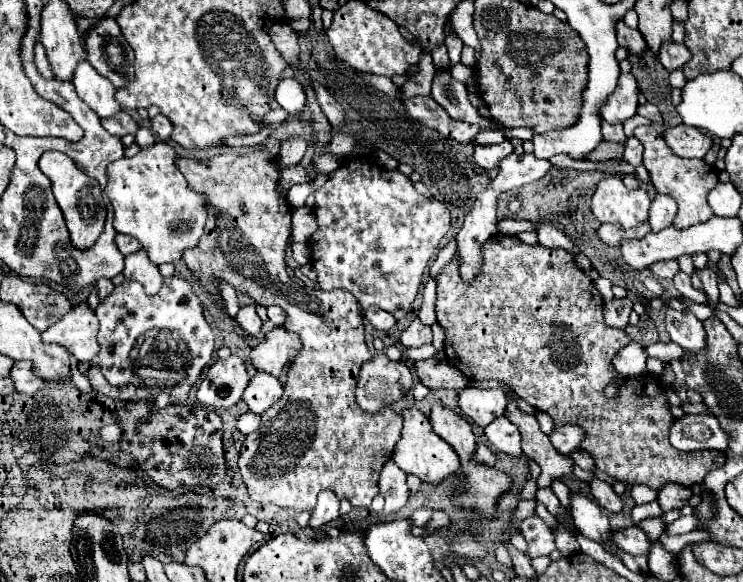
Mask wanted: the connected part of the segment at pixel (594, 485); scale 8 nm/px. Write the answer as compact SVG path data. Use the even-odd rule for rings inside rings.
M592 478L588 482L588 488L590 488L590 494L596 494L596 502L602 504L606 510L610 512L620 512L622 510L622 500L620 496L612 490L612 486L600 478Z

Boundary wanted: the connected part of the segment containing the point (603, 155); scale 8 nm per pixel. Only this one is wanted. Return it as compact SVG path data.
M598 144L596 150L588 156L588 160L606 160L606 158L622 158L624 144Z

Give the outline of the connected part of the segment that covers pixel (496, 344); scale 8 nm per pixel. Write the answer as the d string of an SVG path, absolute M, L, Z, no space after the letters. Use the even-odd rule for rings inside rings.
M498 234L494 236L490 242L484 244L484 268L482 268L482 274L472 282L472 284L466 284L462 282L462 278L458 276L458 260L452 260L448 266L444 266L444 270L440 272L438 276L438 300L436 300L436 318L438 318L438 324L444 328L444 334L446 334L446 340L444 340L444 352L446 352L446 360L456 366L466 378L470 380L500 380L504 382L506 386L510 386L522 400L526 400L528 404L532 404L536 410L540 412L548 412L554 420L556 426L562 426L562 424L578 424L580 428L584 428L586 432L586 438L584 442L580 444L580 448L588 450L590 454L594 454L594 462L596 462L596 468L606 472L610 478L614 480L620 480L620 482L628 482L630 486L634 484L646 484L654 490L660 490L666 482L678 482L682 486L690 486L690 484L702 484L704 476L714 470L714 468L720 468L724 464L724 452L716 452L716 450L700 450L700 452L680 452L676 448L670 446L668 442L668 434L670 434L670 424L672 424L672 414L668 410L668 400L664 398L664 388L660 386L660 380L658 376L654 374L642 374L638 378L624 378L620 376L614 368L612 368L612 358L614 354L618 352L618 348L626 346L630 342L630 338L626 336L626 332L622 330L614 330L610 326L604 324L604 318L602 318L602 298L600 298L600 292L596 290L594 282L574 266L574 260L572 260L572 254L566 252L566 250L560 250L560 248L546 248L546 246L528 246L528 244L522 244L518 238L514 236L504 236L504 234ZM608 382L620 382L620 392L618 392L618 398L616 400L606 400L604 398L604 386Z

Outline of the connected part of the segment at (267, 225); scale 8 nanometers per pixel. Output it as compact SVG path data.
M256 146L256 148L248 148L248 150L228 150L224 154L218 154L210 160L194 160L194 158L180 158L176 160L180 172L184 174L184 178L188 180L188 186L194 190L194 192L200 192L206 196L208 200L208 224L204 228L204 234L198 242L196 248L190 248L190 250L184 250L184 262L188 264L188 268L202 280L204 288L212 294L218 294L218 284L214 282L214 278L222 278L226 280L228 284L232 284L236 290L240 292L246 292L248 296L252 296L252 300L256 304L262 304L262 306L280 306L288 318L284 322L284 326L292 332L298 332L300 338L302 338L302 352L296 356L296 360L290 364L288 368L288 378L286 378L286 384L284 384L284 394L280 398L278 404L274 404L272 408L268 408L264 414L262 414L262 424L256 432L248 434L244 444L242 444L242 452L240 452L240 460L238 460L238 466L240 466L240 474L242 474L242 480L248 488L248 494L252 500L256 502L262 502L262 504L276 504L280 508L296 508L296 510L314 510L316 506L316 496L320 490L324 488L330 488L336 492L338 498L350 498L352 506L360 506L360 508L370 508L370 502L372 498L378 494L378 478L380 478L380 468L392 458L392 452L394 452L394 446L396 442L400 440L400 432L402 432L402 416L396 414L390 406L386 406L382 412L378 414L366 414L358 404L356 404L356 398L354 398L354 388L356 388L356 376L358 376L358 370L360 370L360 364L368 360L368 356L372 356L366 348L366 342L364 342L364 324L362 324L362 316L358 314L358 304L356 304L356 298L350 294L350 292L344 292L344 290L332 290L332 292L322 292L322 290L312 290L304 284L294 284L292 278L288 276L288 270L286 270L286 248L288 248L288 242L290 242L290 234L292 234L292 228L290 228L290 204L286 198L282 198L278 194L278 184L282 180L282 166L278 166L278 160L270 156L268 148L266 146Z

